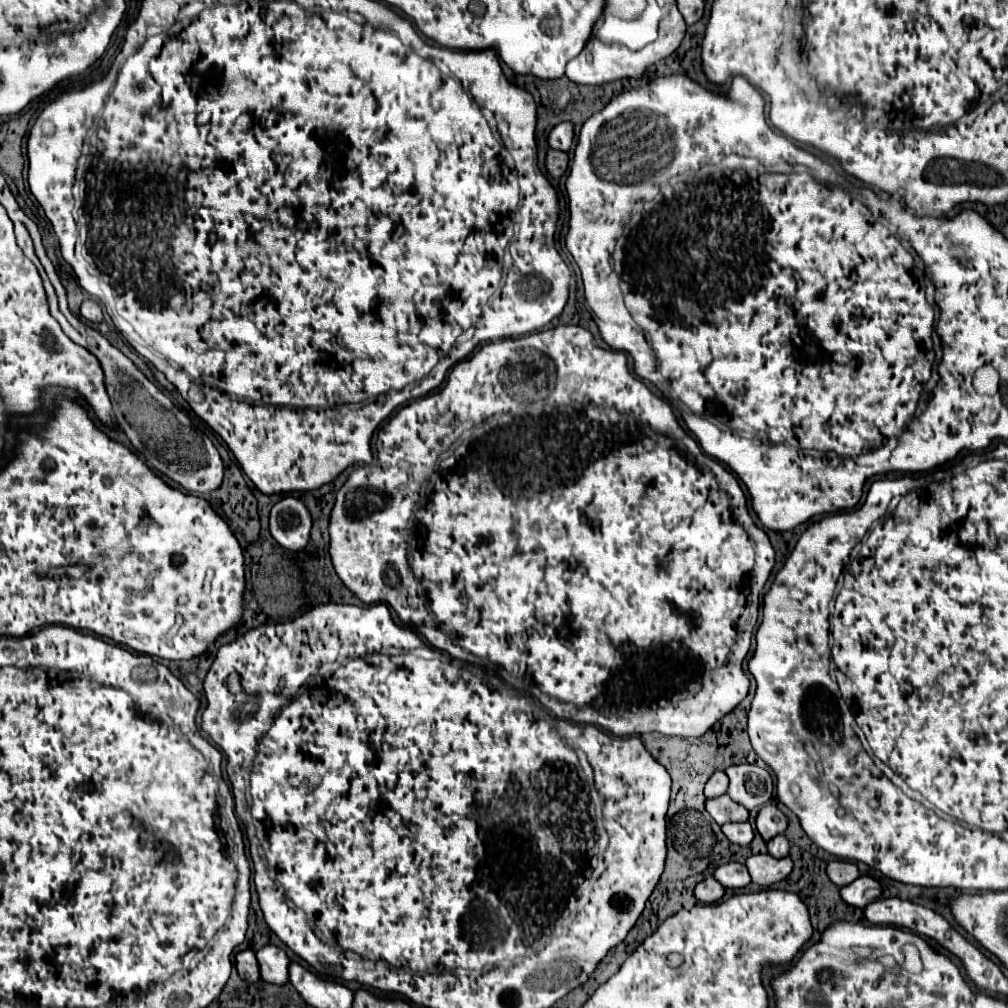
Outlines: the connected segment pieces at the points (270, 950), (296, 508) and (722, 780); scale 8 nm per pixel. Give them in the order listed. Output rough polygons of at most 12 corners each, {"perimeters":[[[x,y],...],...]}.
{"perimeters":[[[266,945],[258,953],[260,979],[288,983],[288,955]],[[286,497],[270,511],[276,543],[300,551],[312,519],[302,501]],[[726,773],[708,779],[704,793],[708,799],[724,795],[728,789]]]}

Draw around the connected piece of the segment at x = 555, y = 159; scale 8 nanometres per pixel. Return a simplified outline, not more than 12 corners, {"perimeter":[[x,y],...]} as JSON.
{"perimeter":[[550,149],[546,171],[558,179],[568,169],[568,155]]}

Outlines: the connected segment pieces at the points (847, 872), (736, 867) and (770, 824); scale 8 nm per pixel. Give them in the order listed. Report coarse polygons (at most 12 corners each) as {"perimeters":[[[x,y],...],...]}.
{"perimeters":[[[828,861],[826,873],[838,887],[860,875],[850,861]],[[724,863],[714,871],[724,887],[740,889],[750,883],[742,863]],[[776,805],[762,807],[756,829],[764,841],[784,833],[788,819]]]}

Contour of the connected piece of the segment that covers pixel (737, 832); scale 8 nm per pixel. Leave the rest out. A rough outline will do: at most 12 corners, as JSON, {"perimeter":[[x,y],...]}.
{"perimeter":[[726,823],[728,841],[748,845],[754,837],[750,823]]}

